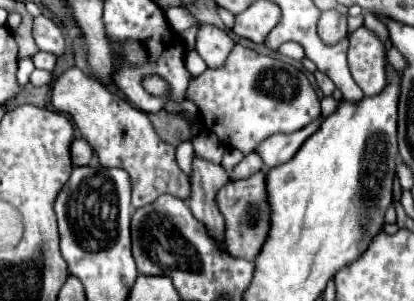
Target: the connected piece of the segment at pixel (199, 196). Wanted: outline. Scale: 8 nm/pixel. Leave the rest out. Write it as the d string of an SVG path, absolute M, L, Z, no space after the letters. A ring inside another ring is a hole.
M193 158L193 178L191 178L191 198L189 208L193 216L205 224L209 236L225 248L225 224L223 216L215 208L215 192L229 182L229 174L221 164L213 164L201 158Z

